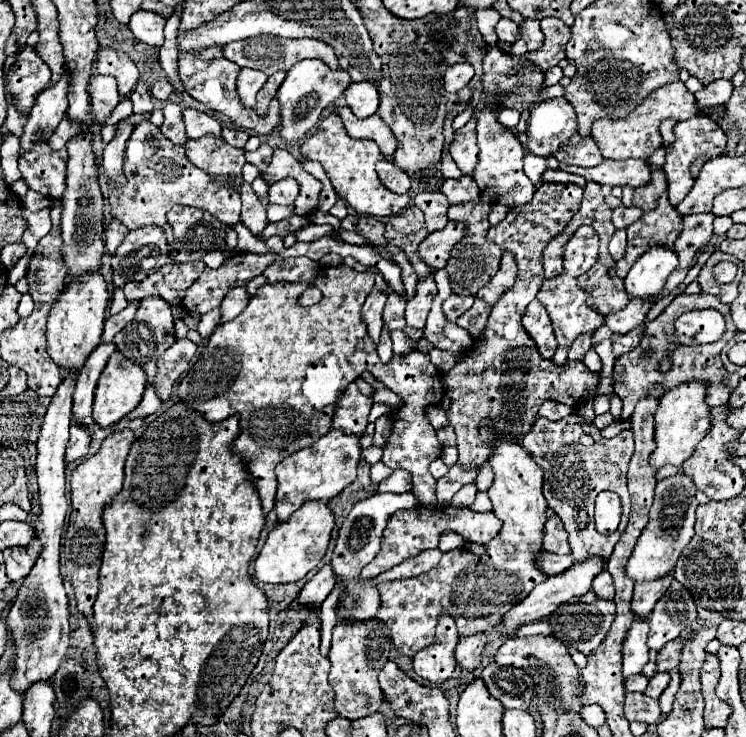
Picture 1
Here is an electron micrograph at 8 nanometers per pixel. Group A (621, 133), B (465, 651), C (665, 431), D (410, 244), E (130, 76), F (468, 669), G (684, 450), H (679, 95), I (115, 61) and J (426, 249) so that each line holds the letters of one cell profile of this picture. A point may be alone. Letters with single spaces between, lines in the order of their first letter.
A H
B F
C G
D
E I
J

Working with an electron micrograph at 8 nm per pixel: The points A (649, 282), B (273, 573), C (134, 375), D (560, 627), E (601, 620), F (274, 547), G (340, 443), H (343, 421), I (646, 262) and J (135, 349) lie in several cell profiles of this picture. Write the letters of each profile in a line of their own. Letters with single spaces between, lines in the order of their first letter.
A I
B F
C
D E
G
H
J

